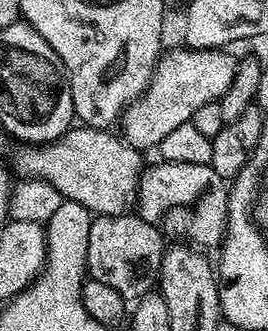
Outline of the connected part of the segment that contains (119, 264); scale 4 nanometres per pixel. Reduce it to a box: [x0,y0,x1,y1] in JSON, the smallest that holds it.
[86,214,166,302]

